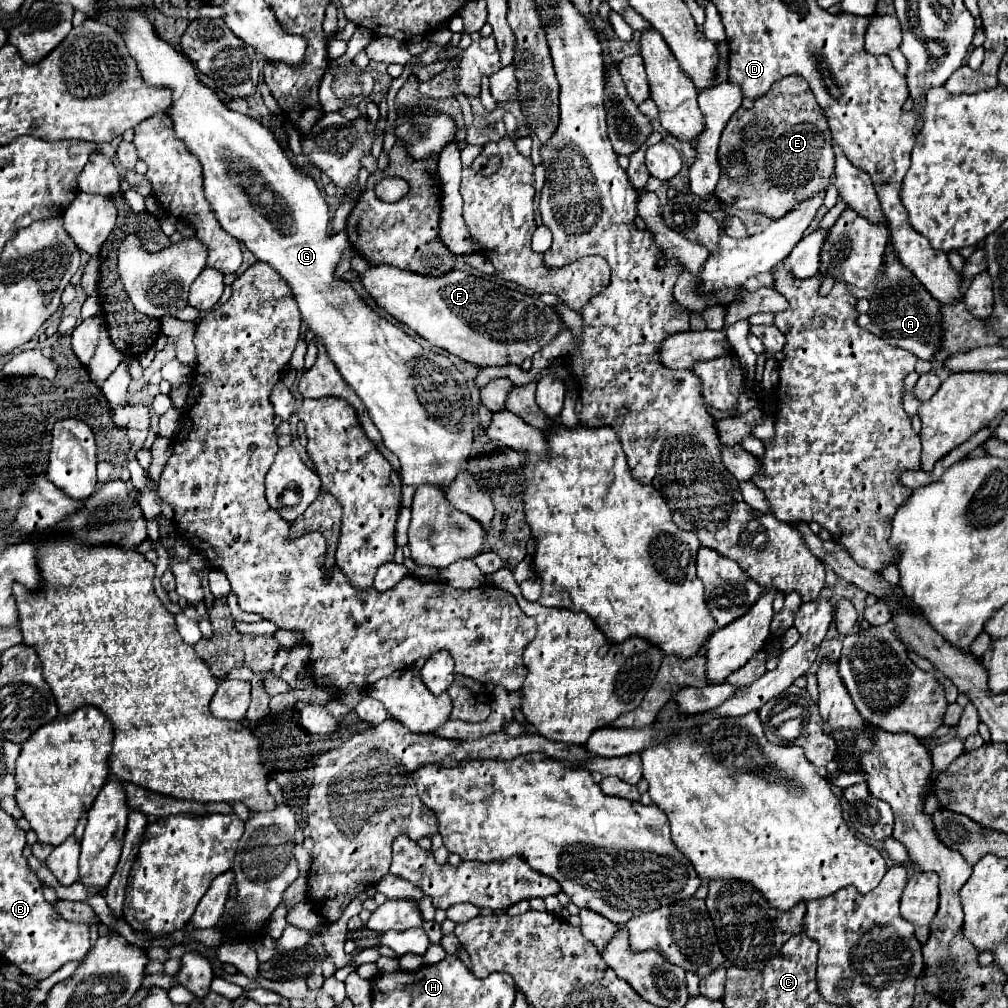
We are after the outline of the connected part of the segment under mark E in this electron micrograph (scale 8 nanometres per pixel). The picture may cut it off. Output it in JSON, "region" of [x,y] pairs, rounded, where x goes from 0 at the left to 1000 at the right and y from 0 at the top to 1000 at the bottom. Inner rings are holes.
{"region":[[[795,75],[777,77],[767,83],[765,91],[751,97],[745,109],[733,107],[717,129],[713,159],[717,159],[717,165],[709,194],[721,204],[755,210],[763,216],[779,214],[787,202],[807,194],[811,187],[818,187],[824,181],[828,165],[826,137],[820,117],[811,103],[801,79]],[[729,149],[739,149],[741,161],[749,175],[739,179],[725,179],[721,175],[719,167],[723,153]]]}

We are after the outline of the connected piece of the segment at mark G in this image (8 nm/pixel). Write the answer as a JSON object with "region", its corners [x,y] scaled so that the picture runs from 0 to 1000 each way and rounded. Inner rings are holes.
{"region":[[[126,10],[122,30],[118,30],[126,42],[128,54],[134,58],[142,79],[146,83],[156,83],[172,89],[170,119],[176,137],[180,137],[189,153],[197,155],[203,177],[203,194],[217,218],[217,222],[231,232],[237,240],[245,244],[257,258],[271,264],[281,278],[291,286],[293,298],[301,312],[305,323],[313,329],[326,349],[326,355],[342,375],[342,379],[354,389],[366,407],[372,423],[380,431],[382,442],[398,458],[398,478],[400,480],[430,480],[443,484],[453,474],[455,466],[463,464],[463,456],[469,446],[471,431],[471,409],[467,403],[467,389],[463,385],[461,373],[447,361],[445,355],[430,351],[420,345],[414,337],[404,333],[398,325],[386,321],[372,312],[348,286],[346,280],[332,276],[332,264],[338,250],[346,246],[344,232],[326,232],[326,206],[313,185],[313,179],[303,171],[295,169],[283,149],[275,143],[269,129],[259,121],[227,109],[215,93],[195,79],[191,62],[176,52],[170,44],[156,38],[148,18],[140,10]]]}

